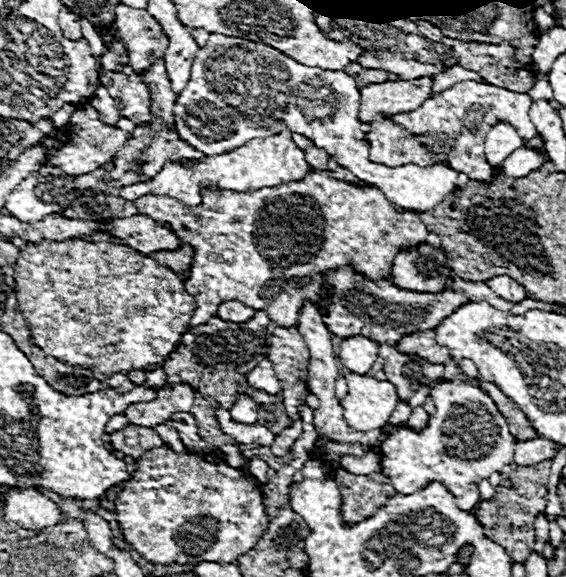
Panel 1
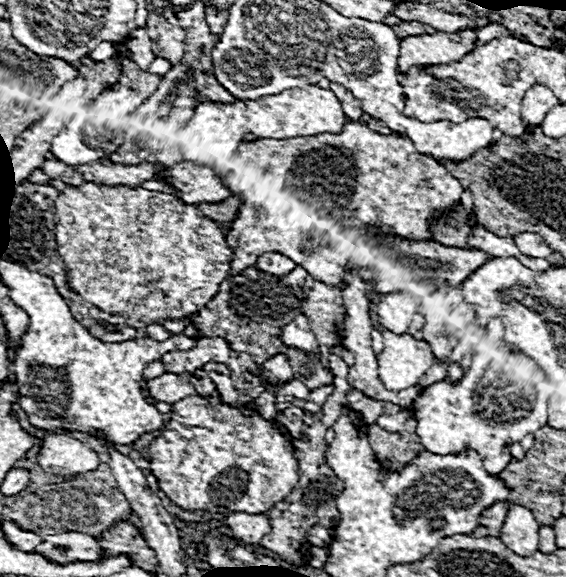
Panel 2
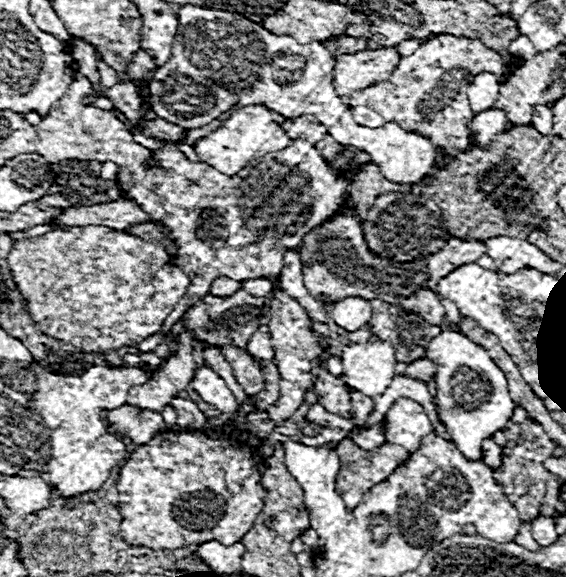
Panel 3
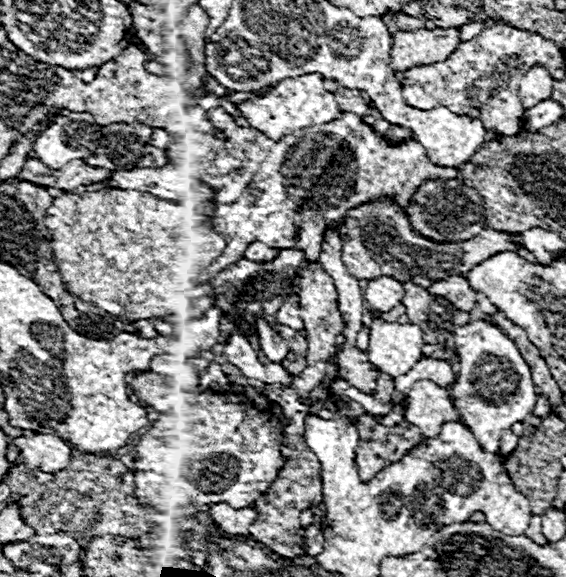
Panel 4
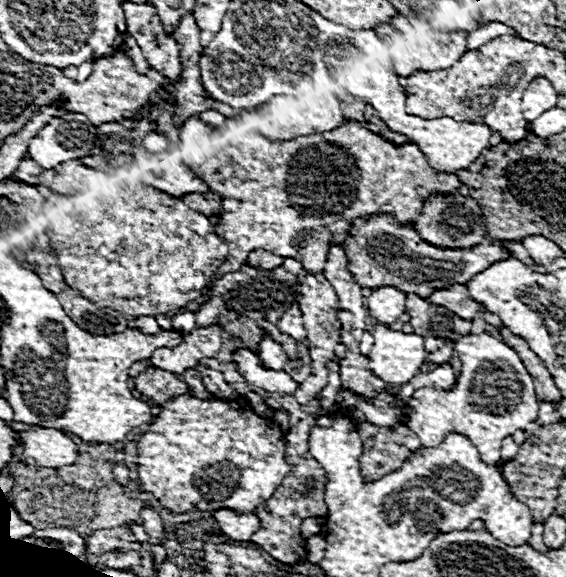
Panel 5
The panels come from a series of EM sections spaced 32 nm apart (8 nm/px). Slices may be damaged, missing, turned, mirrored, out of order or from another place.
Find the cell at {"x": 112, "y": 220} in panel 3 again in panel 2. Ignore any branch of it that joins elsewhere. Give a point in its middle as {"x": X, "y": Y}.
{"x": 197, "y": 185}

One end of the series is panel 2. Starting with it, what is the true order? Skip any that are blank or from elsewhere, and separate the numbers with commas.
2, 1, 5, 4, 3

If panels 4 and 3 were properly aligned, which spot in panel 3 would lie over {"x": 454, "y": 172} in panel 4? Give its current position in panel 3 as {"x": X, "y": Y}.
{"x": 410, "y": 188}

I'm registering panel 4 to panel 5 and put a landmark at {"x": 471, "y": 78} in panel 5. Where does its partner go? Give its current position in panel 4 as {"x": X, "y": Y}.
{"x": 468, "y": 69}

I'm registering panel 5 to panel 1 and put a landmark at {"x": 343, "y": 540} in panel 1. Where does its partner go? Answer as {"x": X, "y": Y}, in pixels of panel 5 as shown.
{"x": 365, "y": 491}

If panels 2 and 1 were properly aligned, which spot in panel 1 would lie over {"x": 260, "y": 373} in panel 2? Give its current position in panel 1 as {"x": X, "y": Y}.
{"x": 225, "y": 420}

